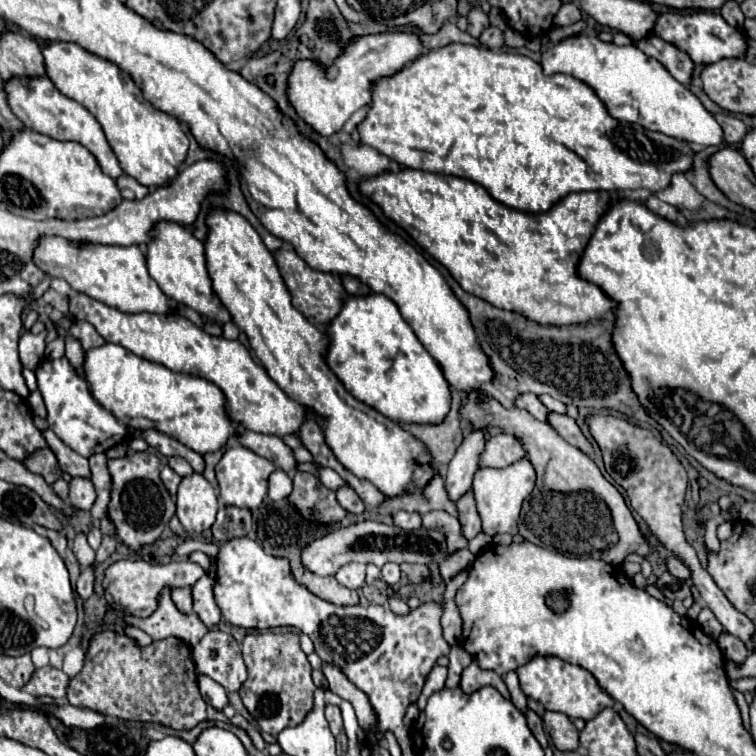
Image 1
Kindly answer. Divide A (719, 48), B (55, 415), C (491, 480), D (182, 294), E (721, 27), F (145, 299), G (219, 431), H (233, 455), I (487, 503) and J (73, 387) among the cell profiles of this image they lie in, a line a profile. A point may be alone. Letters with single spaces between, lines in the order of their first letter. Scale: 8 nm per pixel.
A E
B J
C I
D
F
G
H

